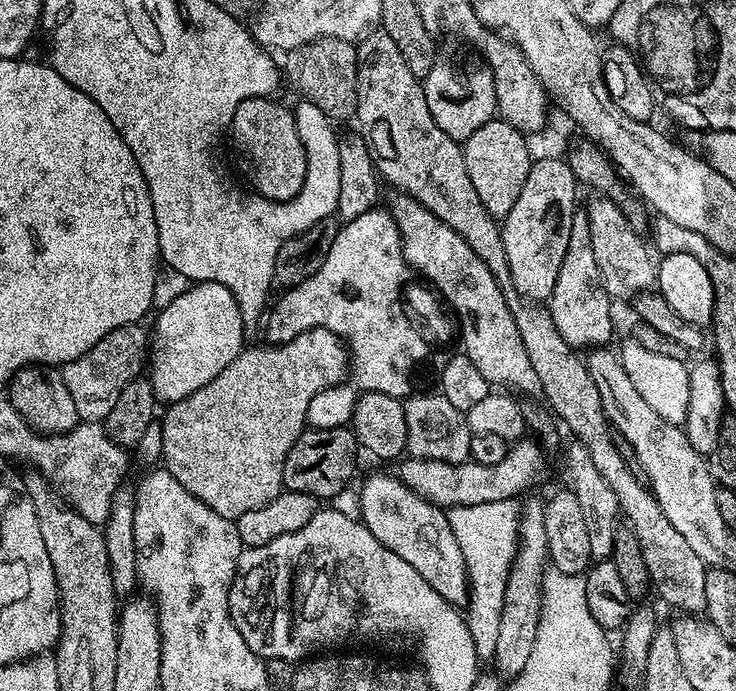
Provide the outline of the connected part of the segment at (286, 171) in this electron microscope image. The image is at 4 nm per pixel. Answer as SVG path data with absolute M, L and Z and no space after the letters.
M250 98L234 110L230 140L231 136L240 168L257 196L284 204L300 193L302 182L306 182L306 150L302 138L298 138L298 126L291 107L283 108L276 98Z

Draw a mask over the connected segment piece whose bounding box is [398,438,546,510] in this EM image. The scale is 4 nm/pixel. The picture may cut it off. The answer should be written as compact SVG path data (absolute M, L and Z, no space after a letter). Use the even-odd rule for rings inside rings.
M524 438L509 447L506 458L494 466L482 466L465 462L451 464L441 460L413 460L404 458L399 461L398 475L400 481L423 500L429 500L442 509L478 506L490 502L516 500L523 497L527 488L532 488L544 472L546 455L540 445L532 438Z

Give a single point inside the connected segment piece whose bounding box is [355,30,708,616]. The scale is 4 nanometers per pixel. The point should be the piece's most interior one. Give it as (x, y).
(410, 150)

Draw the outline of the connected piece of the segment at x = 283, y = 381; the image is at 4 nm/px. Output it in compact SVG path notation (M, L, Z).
M325 328L303 332L279 346L263 347L245 347L212 381L188 397L169 403L168 413L159 421L163 467L174 474L194 498L206 502L214 514L222 514L222 518L233 522L246 514L246 510L258 510L258 506L266 506L266 502L285 491L286 454L306 430L314 394L345 383L350 372L348 345L338 334Z

